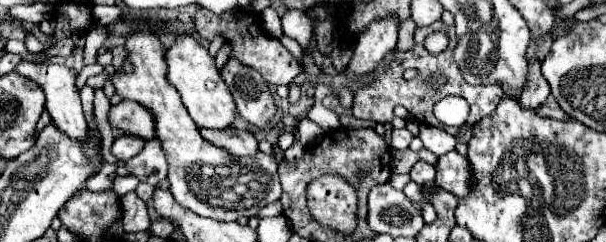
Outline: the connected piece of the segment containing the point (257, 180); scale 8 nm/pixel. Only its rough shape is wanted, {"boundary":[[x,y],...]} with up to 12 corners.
{"boundary":[[152,22],[124,48],[122,100],[154,114],[170,192],[198,216],[250,218],[280,198],[278,162],[200,136],[166,82]]}

